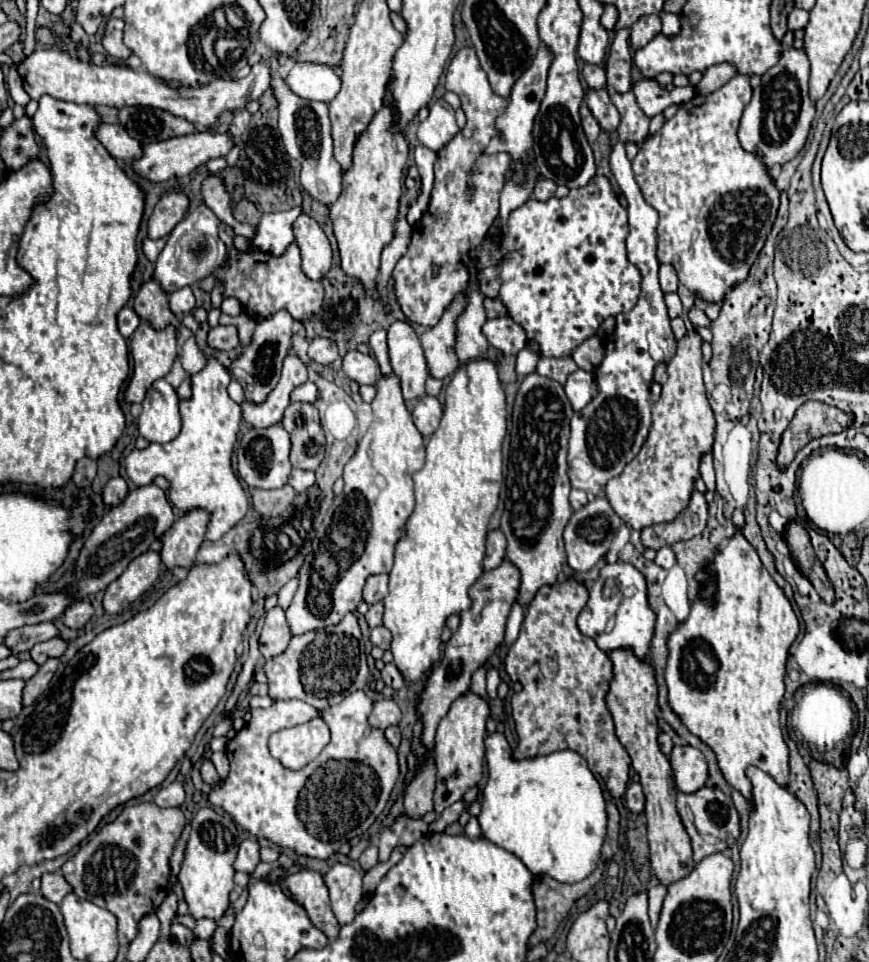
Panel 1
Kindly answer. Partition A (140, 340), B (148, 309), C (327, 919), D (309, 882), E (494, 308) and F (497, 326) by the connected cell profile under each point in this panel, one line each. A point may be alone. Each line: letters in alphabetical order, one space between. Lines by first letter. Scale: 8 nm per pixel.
A
B
C D
E
F

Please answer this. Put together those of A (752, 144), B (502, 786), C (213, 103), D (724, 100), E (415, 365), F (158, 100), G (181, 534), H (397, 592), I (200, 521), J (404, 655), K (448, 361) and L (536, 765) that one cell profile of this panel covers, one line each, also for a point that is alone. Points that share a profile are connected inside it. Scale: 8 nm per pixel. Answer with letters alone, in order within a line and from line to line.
A
B L
C F
D
E
G I
H J
K

